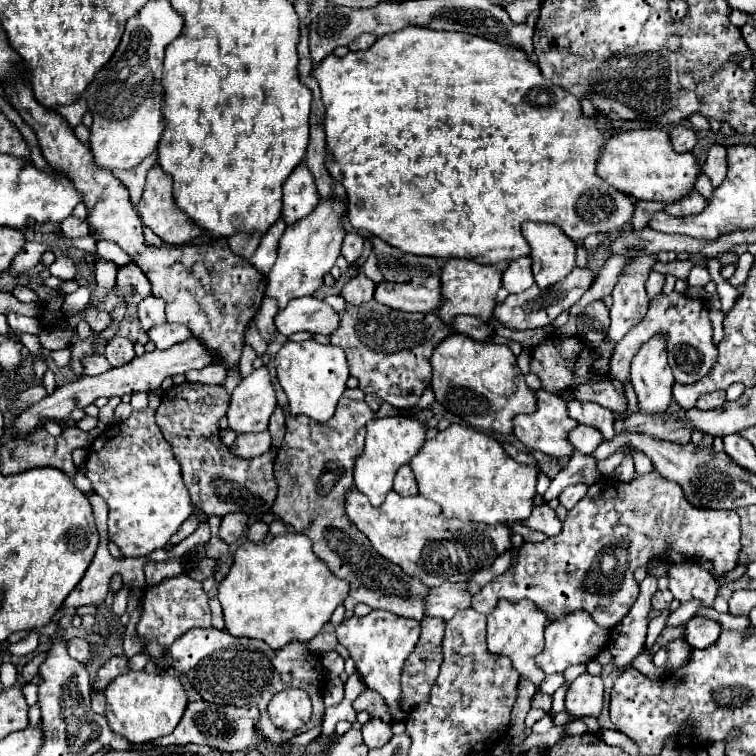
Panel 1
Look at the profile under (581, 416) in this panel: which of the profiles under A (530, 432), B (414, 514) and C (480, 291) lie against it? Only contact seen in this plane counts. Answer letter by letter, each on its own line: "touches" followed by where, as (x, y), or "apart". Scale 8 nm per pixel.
A: touches (570, 416)
B: apart
C: apart

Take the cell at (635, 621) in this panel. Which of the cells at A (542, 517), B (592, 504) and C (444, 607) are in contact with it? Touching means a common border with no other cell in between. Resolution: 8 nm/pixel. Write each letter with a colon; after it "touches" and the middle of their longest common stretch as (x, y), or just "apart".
A: apart
B: touches (629, 609)
C: apart

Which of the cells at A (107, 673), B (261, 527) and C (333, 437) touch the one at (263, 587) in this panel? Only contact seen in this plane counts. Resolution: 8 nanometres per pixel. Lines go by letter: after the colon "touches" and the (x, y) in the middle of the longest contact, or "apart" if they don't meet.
A: apart
B: touches (254, 541)
C: touches (324, 561)

